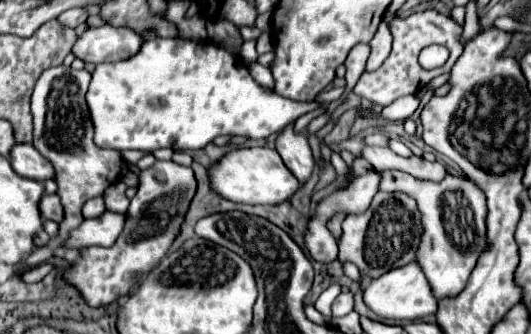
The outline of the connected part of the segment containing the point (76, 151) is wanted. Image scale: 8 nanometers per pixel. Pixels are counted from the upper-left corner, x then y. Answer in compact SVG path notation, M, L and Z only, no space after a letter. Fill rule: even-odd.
M66 66L48 68L36 82L32 94L34 116L34 140L32 146L42 152L54 166L54 182L58 184L58 196L64 206L64 220L60 224L58 240L64 242L68 232L82 224L82 206L94 196L102 196L104 190L118 182L124 170L124 158L118 150L98 148L94 144L94 126L86 106L86 90L90 84L88 70L72 70Z

